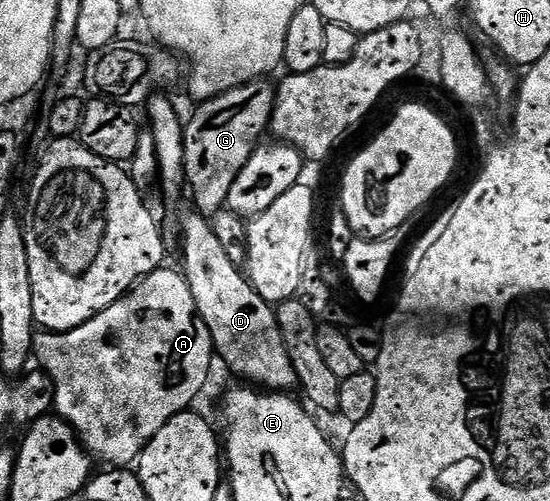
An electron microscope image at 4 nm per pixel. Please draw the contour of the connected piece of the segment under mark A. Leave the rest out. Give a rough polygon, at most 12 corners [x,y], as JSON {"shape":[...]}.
{"shape":[[179,270],[41,330],[55,414],[135,464],[203,393],[210,329]]}

